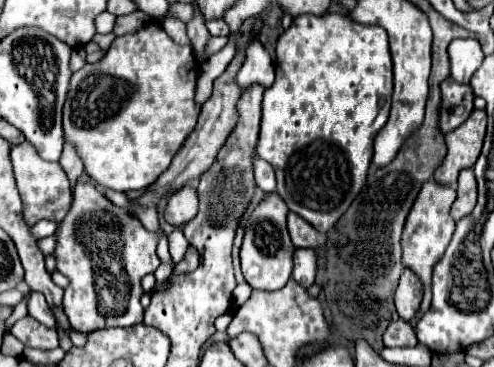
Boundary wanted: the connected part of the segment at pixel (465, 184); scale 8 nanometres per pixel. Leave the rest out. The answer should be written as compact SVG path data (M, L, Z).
M464 169L458 177L458 197L450 209L450 215L454 221L460 221L466 217L476 205L476 179L472 169Z

